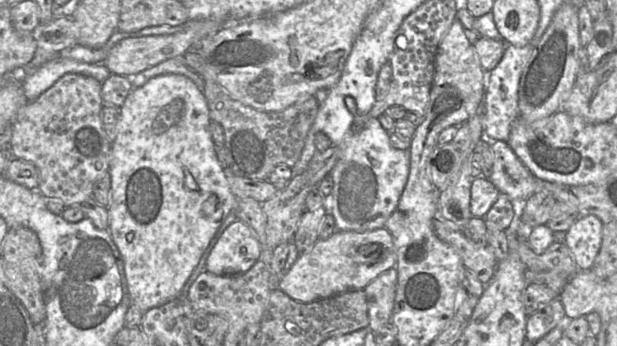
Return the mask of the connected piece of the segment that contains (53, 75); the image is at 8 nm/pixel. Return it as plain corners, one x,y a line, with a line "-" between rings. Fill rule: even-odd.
110,49
106,55
99,60
97,63
83,63
70,58
58,56
34,71
30,72
24,79
22,80
23,90
25,97
28,102
36,100
42,93
44,93
47,89
49,89
55,82
57,82
62,76
68,73
78,73
86,76
91,76
98,80
100,83
103,83
108,76
111,75
109,69
103,64
103,61
106,59

